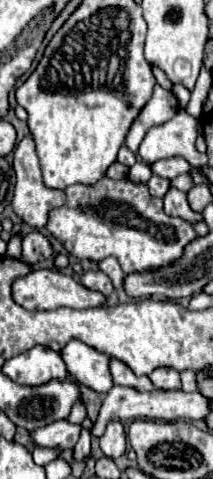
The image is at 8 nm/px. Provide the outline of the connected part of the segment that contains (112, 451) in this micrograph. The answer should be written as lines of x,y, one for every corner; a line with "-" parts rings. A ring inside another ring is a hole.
109,422
103,436
101,436
101,450
107,458
119,458
125,454
125,444
127,444
127,436
125,436
125,428
121,422

